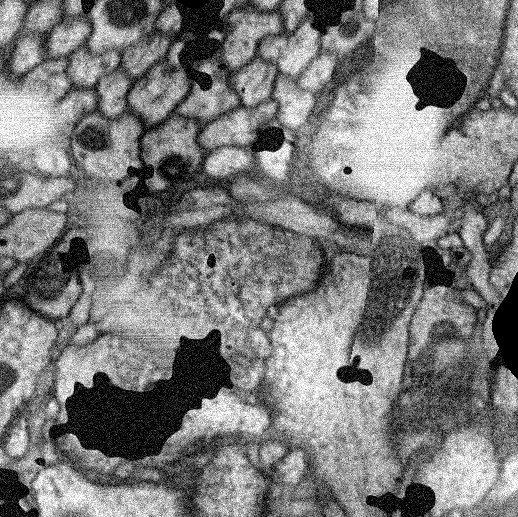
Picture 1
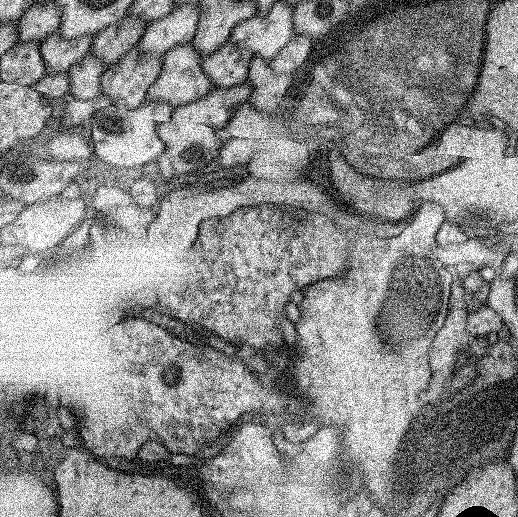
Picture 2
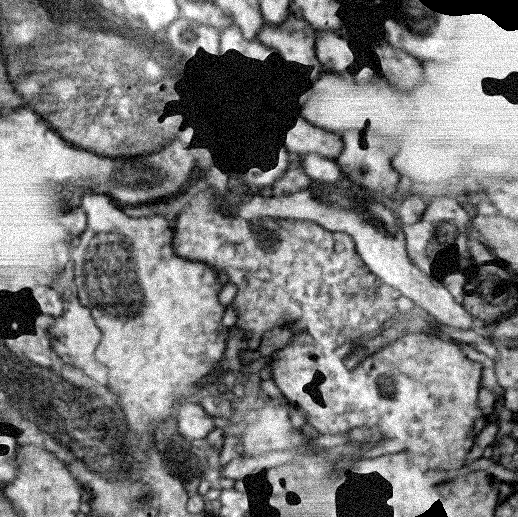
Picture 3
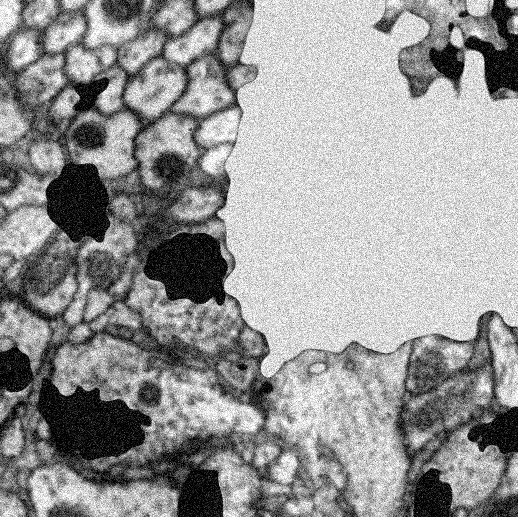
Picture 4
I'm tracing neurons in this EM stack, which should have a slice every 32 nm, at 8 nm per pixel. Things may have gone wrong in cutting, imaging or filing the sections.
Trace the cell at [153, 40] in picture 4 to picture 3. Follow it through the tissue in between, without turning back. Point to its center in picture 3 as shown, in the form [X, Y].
[403, 73]

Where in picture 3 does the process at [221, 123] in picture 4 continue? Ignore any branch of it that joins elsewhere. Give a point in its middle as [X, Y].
[300, 139]

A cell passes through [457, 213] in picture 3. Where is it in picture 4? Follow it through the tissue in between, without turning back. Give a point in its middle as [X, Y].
[100, 259]

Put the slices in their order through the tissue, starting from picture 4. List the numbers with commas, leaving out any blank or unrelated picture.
4, 1, 2, 3

